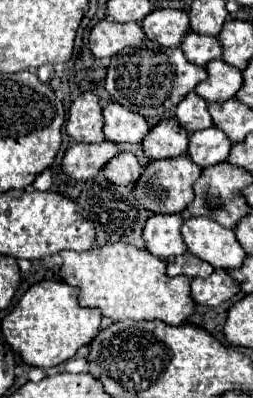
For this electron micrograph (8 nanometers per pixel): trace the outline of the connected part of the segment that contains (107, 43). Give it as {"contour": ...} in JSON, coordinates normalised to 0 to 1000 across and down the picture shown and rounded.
{"contour":[[[395,53],[356,83],[356,123],[372,143],[443,143],[490,118],[553,113],[569,103],[569,78],[545,58],[451,58]]]}

